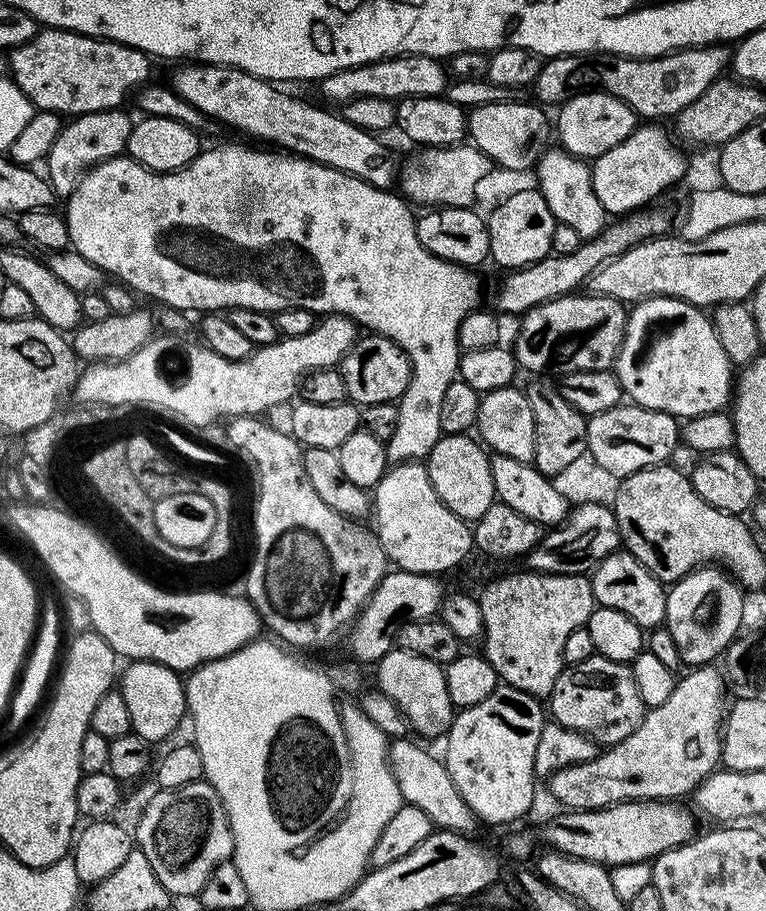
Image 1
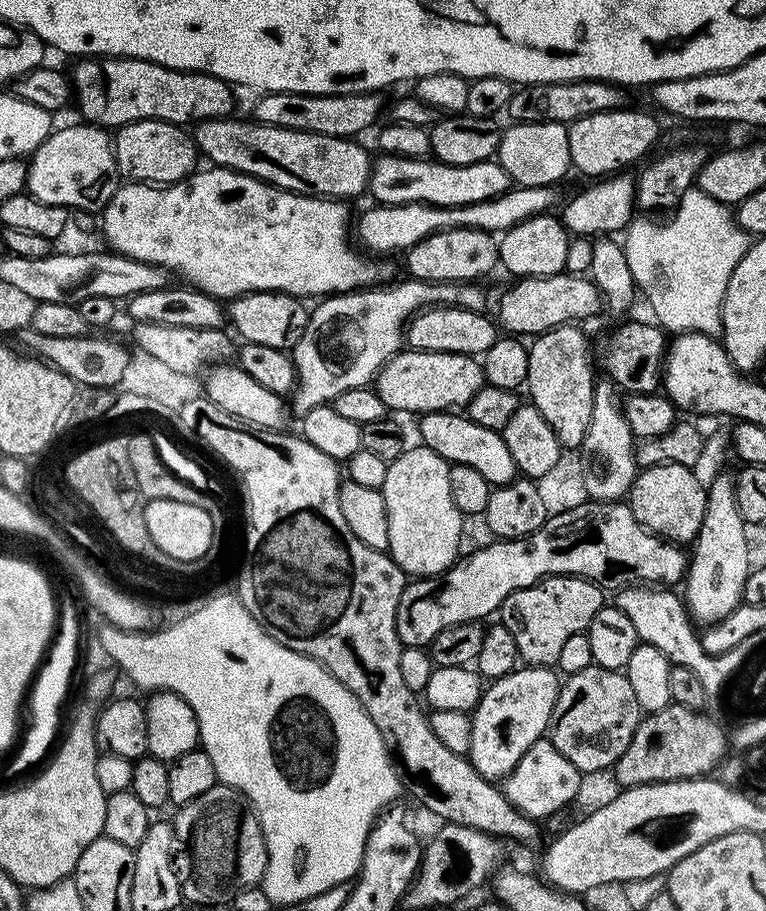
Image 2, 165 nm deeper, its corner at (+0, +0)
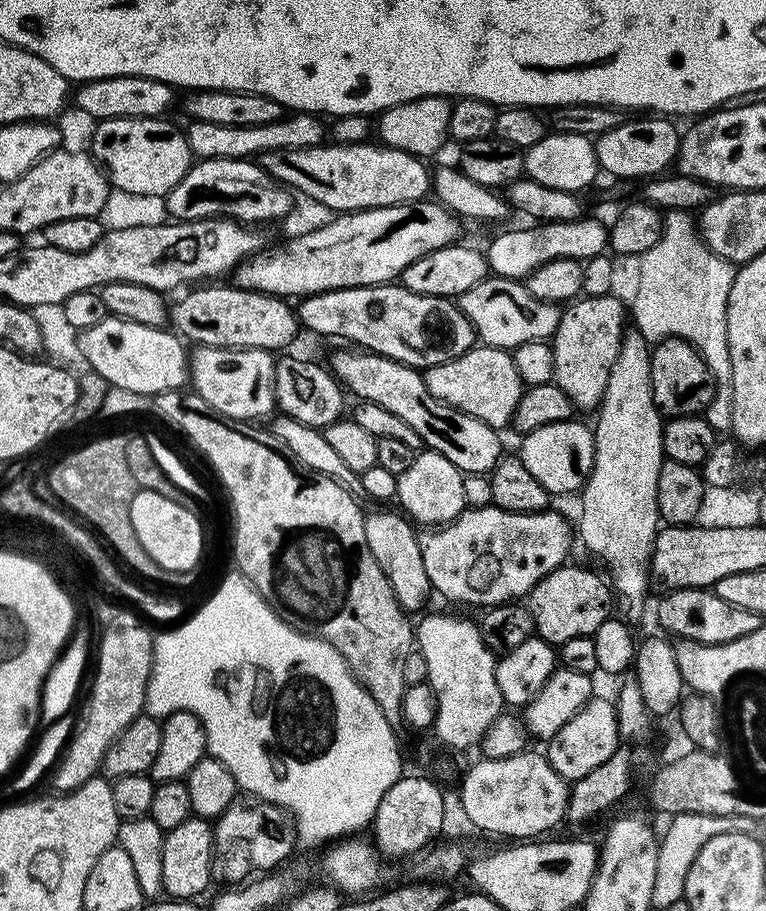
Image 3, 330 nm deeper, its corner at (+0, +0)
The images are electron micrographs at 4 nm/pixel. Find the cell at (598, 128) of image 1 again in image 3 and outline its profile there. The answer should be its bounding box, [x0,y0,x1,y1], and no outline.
[595,114,681,182]

